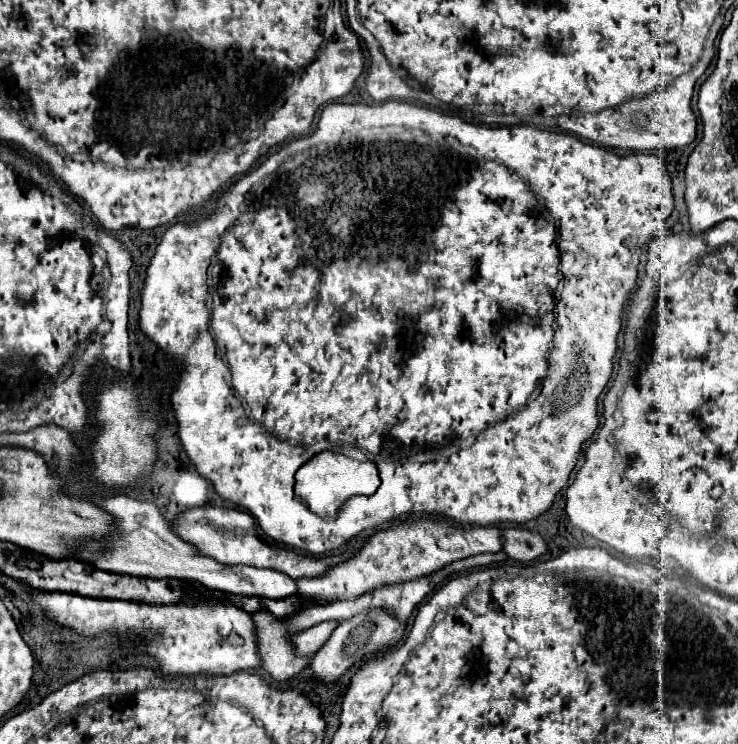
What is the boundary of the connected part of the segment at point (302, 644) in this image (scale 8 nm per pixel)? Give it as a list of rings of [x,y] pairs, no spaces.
[[[321,622],[313,628],[309,628],[307,632],[299,632],[293,636],[295,648],[301,656],[315,656],[315,652],[327,642],[327,638],[331,636],[331,632],[335,630],[335,622]]]

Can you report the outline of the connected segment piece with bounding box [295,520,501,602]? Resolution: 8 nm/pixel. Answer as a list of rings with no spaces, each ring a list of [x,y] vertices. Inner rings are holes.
[[[407,520],[397,522],[387,530],[379,530],[369,536],[363,548],[347,558],[343,564],[331,566],[331,570],[323,572],[323,576],[299,578],[297,594],[305,600],[315,602],[339,602],[339,600],[355,600],[367,592],[373,592],[379,586],[393,586],[411,582],[455,560],[463,560],[469,556],[477,556],[483,552],[499,552],[501,550],[501,528],[495,526],[475,526],[461,528],[447,520]]]

